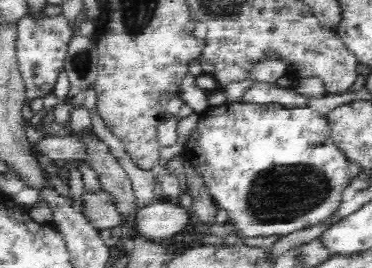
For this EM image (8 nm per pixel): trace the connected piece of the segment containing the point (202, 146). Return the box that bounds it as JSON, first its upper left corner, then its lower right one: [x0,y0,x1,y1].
[184,102,354,236]

